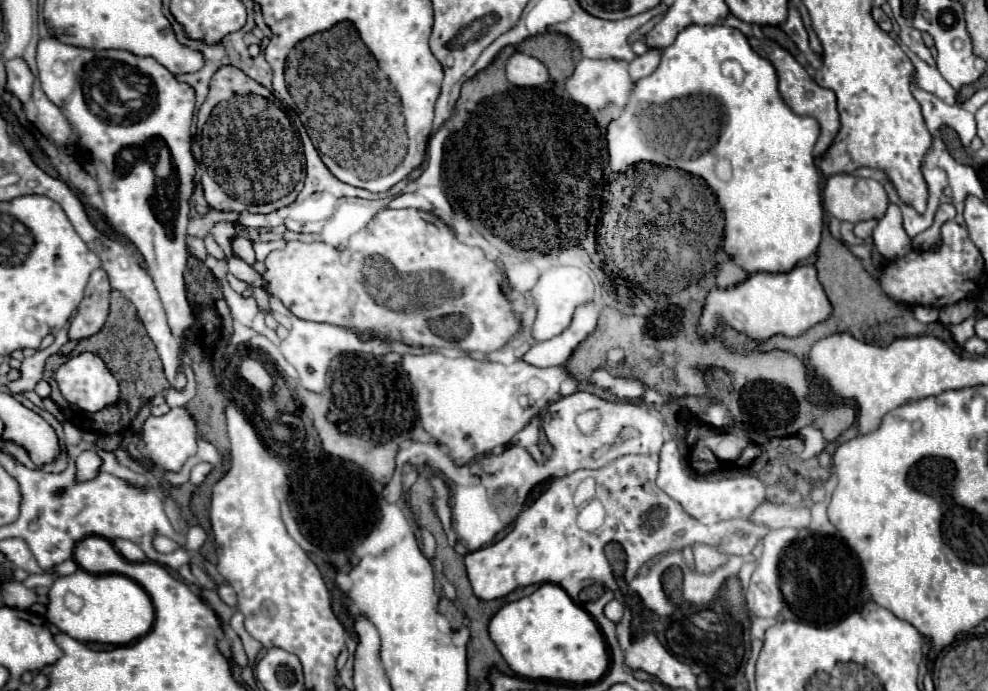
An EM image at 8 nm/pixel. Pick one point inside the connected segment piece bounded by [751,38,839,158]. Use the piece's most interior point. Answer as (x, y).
(801, 94)

